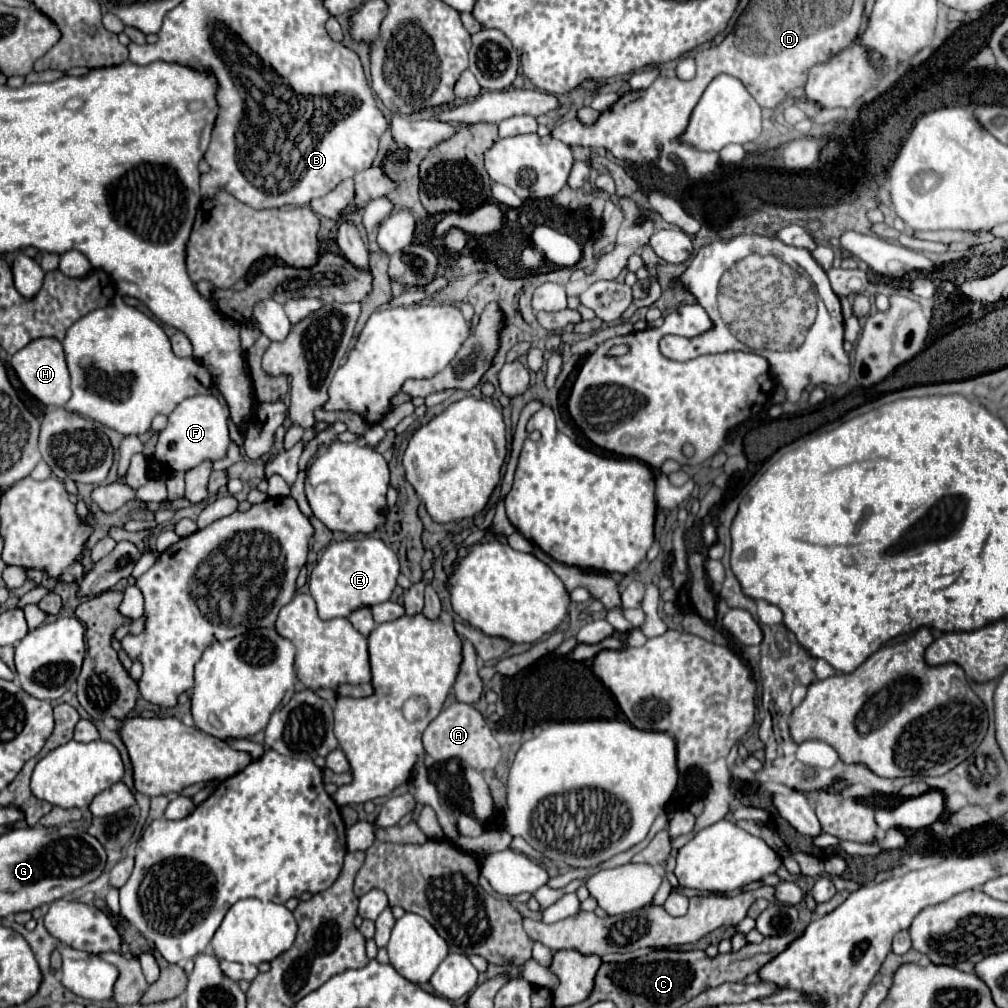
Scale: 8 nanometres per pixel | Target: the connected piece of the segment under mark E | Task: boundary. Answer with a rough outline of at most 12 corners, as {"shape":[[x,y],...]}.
{"shape":[[380,539],[330,543],[310,573],[320,619],[388,601],[398,557]]}

